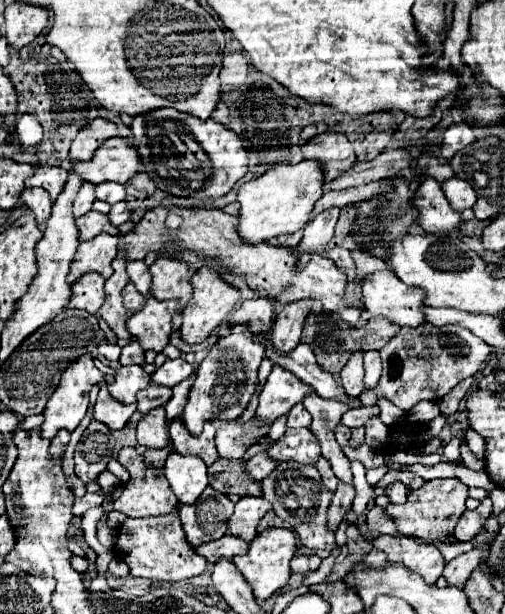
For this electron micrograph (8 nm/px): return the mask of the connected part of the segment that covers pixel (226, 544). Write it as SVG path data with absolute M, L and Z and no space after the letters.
M224 535L216 541L196 547L196 553L202 555L208 563L216 563L218 559L232 559L236 555L246 555L246 551L248 551L248 543L236 539L234 535Z

